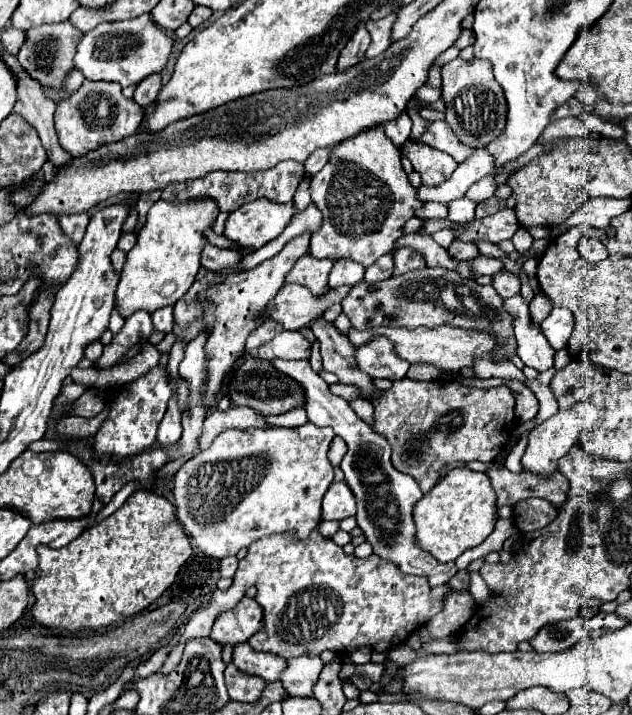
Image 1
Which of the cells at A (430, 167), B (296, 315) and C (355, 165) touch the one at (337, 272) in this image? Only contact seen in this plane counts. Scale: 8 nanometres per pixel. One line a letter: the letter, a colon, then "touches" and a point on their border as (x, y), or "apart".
A: apart
B: touches (341, 286)
C: touches (350, 258)

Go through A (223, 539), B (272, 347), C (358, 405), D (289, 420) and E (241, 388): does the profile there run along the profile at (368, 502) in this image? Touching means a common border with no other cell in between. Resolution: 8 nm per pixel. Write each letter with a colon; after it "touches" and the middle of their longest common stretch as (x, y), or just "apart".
A: touches (323, 426)
B: touches (288, 359)
C: touches (358, 415)
D: touches (306, 414)
E: touches (293, 379)

